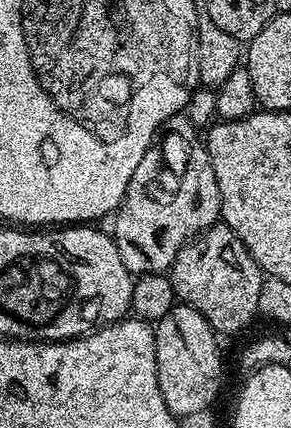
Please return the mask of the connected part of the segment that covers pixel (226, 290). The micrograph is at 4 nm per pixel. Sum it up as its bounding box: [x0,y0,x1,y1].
[168,224,264,334]

